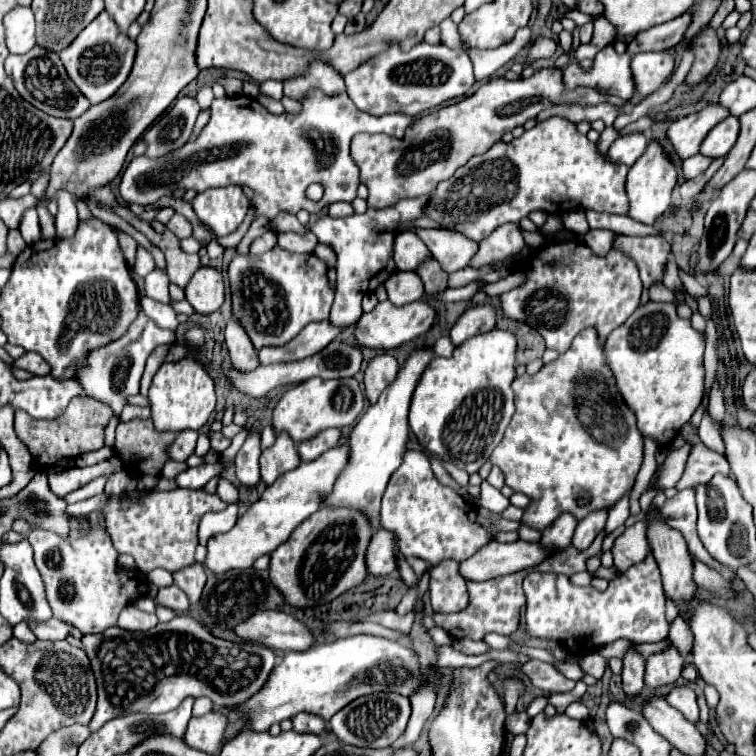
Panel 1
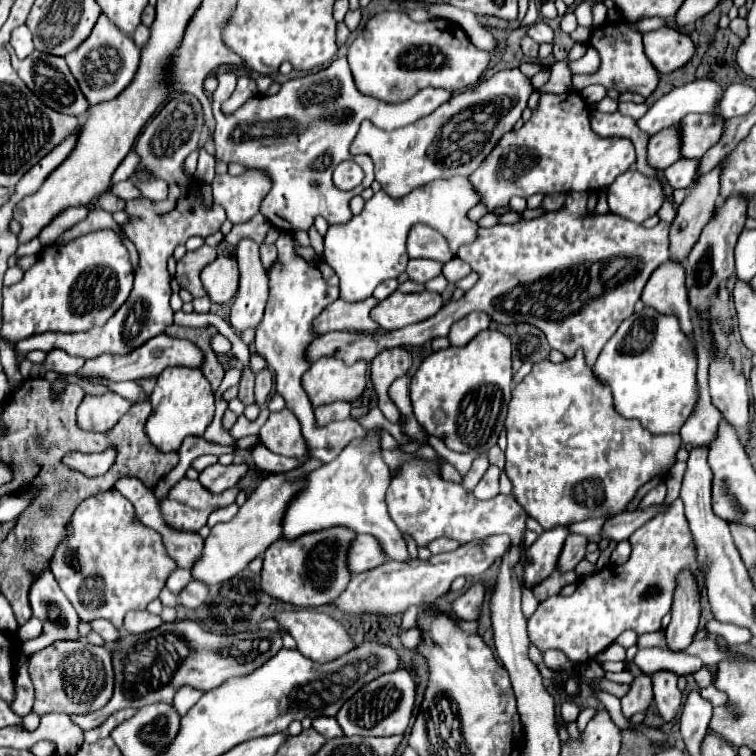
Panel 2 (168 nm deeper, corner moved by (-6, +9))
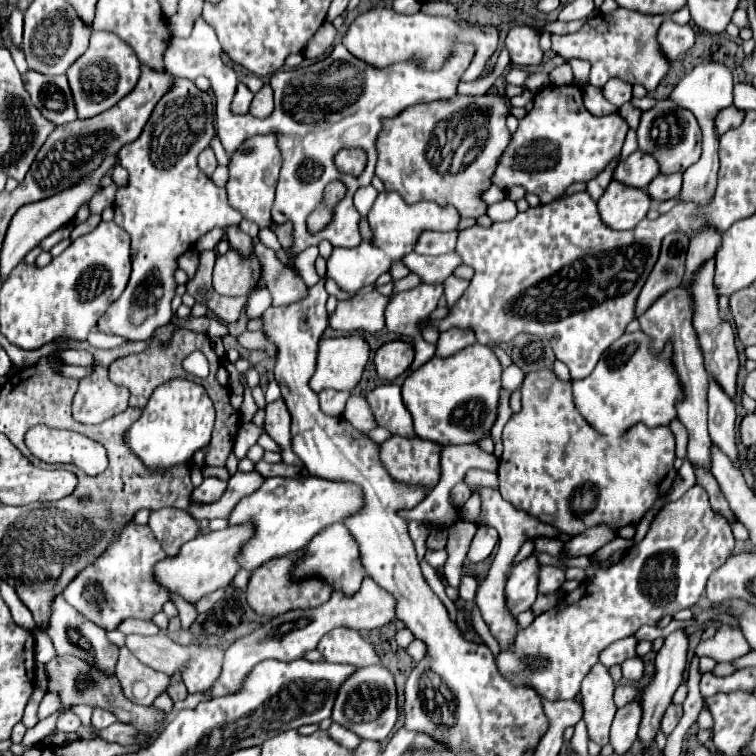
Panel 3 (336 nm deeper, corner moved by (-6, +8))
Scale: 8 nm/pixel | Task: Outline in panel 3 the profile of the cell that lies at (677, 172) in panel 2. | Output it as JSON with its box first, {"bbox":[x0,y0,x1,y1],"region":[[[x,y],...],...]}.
{"bbox":[648,174,682,202],"region":[[[658,174],[648,186],[648,194],[652,196],[652,200],[664,202],[676,198],[680,186],[682,186],[682,174]]]}

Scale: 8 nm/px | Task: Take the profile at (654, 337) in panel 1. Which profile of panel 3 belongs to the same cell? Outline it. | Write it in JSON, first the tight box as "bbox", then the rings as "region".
{"bbox":[572,330,682,436],"region":[[[642,330],[626,332],[602,354],[590,376],[572,382],[578,412],[600,434],[618,436],[636,422],[650,428],[668,426],[676,418],[674,402],[682,398],[682,386],[678,386],[678,376],[670,366],[670,346],[662,354],[654,354],[650,346],[650,336],[642,334]]]}

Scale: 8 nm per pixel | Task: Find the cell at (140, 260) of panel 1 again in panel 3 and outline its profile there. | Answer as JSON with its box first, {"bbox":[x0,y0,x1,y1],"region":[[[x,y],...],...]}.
{"bbox":[98,78,242,340],"region":[[[178,78],[172,90],[156,104],[150,120],[144,126],[144,132],[136,142],[124,144],[118,150],[118,162],[128,170],[130,182],[128,186],[118,188],[114,202],[114,222],[124,228],[132,236],[132,276],[124,290],[124,294],[110,304],[106,314],[98,322],[98,330],[112,336],[122,336],[126,340],[148,340],[152,332],[160,326],[166,326],[172,318],[170,300],[174,298],[176,282],[176,258],[184,254],[194,242],[210,232],[212,228],[234,226],[242,220],[242,216],[228,204],[226,190],[214,186],[214,182],[198,168],[198,154],[210,144],[214,138],[214,102],[208,92],[202,92],[194,86],[194,82],[186,78]]]}

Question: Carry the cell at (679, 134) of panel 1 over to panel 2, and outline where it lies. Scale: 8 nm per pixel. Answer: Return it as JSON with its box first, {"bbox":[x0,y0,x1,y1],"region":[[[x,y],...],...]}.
{"bbox":[646,127,678,171],"region":[[[674,127],[662,129],[660,133],[650,137],[646,157],[648,165],[656,171],[662,171],[678,161],[678,133],[674,133]]]}

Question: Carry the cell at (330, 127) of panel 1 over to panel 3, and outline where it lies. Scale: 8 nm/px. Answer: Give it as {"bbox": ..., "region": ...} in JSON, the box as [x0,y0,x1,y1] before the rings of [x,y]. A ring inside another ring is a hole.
{"bbox":[164,18,474,256],"region":[[[202,18],[196,20],[194,30],[188,38],[174,38],[164,54],[164,66],[170,74],[182,76],[188,80],[196,80],[198,76],[206,76],[210,80],[212,92],[216,100],[216,134],[222,140],[222,146],[228,154],[234,154],[238,146],[256,136],[256,134],[276,134],[278,148],[282,152],[282,170],[276,186],[276,200],[272,206],[272,220],[276,224],[284,224],[290,220],[294,224],[294,246],[292,254],[296,256],[304,248],[318,244],[320,240],[330,240],[332,246],[354,248],[362,242],[358,232],[360,214],[352,204],[352,196],[360,186],[368,186],[374,178],[376,166],[376,150],[374,140],[382,128],[382,118],[398,116],[402,110],[456,96],[458,82],[468,68],[474,48],[456,44],[452,58],[440,72],[424,72],[412,62],[402,62],[388,66],[384,70],[374,70],[366,62],[348,54],[342,44],[336,44],[332,52],[306,68],[296,70],[280,70],[272,74],[270,84],[274,88],[276,108],[268,118],[256,118],[252,114],[236,116],[230,112],[230,102],[239,83],[237,73],[222,64],[220,60],[220,44],[212,26],[208,26]],[[344,148],[362,148],[368,156],[368,164],[362,174],[338,174],[334,164],[334,156]],[[332,180],[342,180],[348,186],[346,196],[336,204],[332,212],[332,220],[328,230],[320,230],[312,234],[306,226],[308,216],[314,208],[324,200],[324,186]]]}

